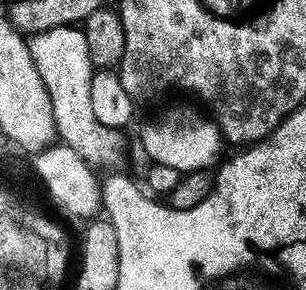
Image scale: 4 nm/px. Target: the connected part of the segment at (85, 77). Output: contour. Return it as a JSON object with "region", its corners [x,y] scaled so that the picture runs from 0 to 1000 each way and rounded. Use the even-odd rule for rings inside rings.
{"region":[[[248,90],[167,100],[105,124],[92,152],[134,272],[160,310],[160,345],[173,352],[173,414],[196,490],[245,514],[245,528],[307,583],[389,572],[408,548],[408,479],[395,469],[405,462],[386,441],[324,431],[297,376],[297,279],[310,234],[275,103]]]}

